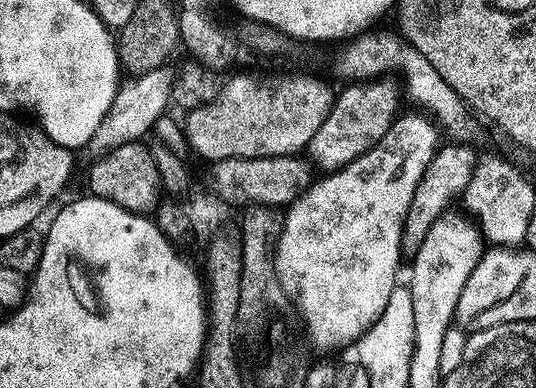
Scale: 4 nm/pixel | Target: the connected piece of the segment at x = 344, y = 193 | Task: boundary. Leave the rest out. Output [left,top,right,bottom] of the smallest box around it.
[276,114,438,351]

